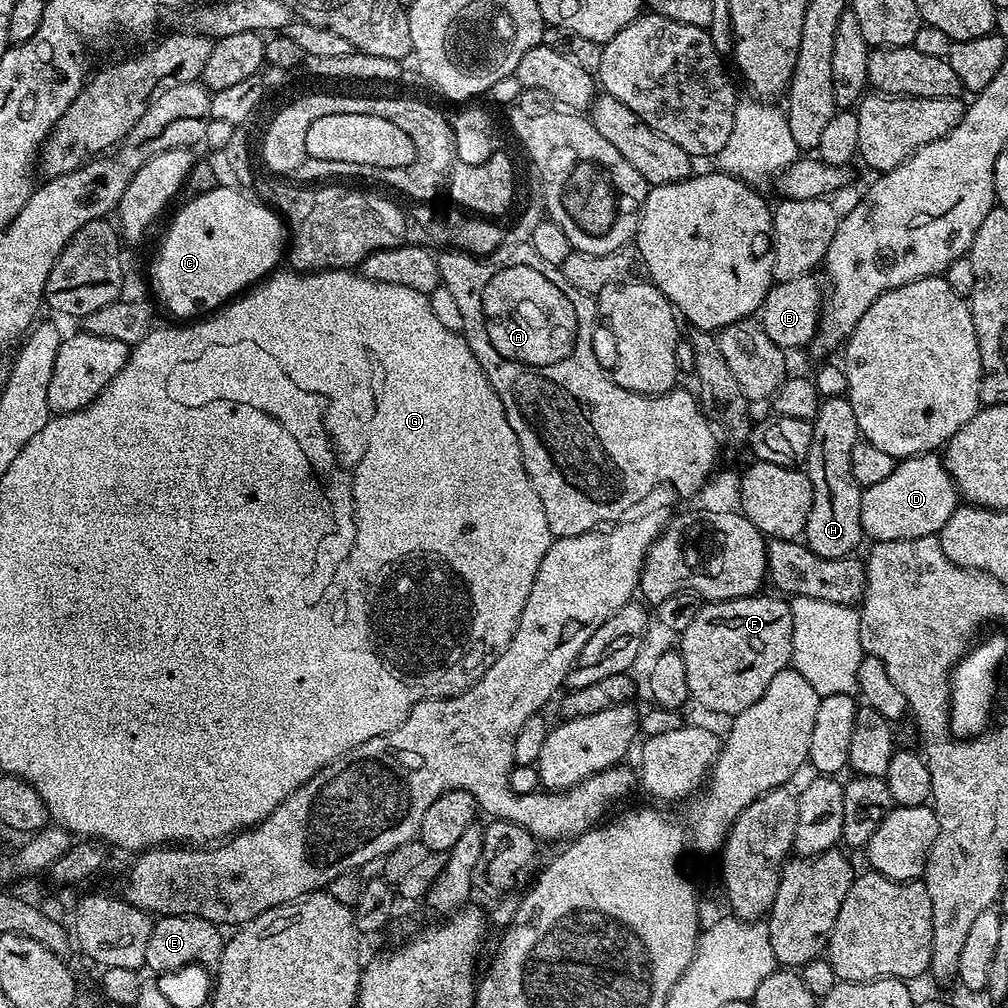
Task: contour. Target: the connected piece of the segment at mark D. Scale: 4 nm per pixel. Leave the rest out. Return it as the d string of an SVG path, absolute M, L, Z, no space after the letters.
M939 455L909 456L901 459L896 465L894 474L888 475L883 482L863 489L860 493L860 517L864 527L865 537L869 541L909 540L923 536L936 536L946 526L946 522L958 507L958 493L952 475L944 469L944 461Z

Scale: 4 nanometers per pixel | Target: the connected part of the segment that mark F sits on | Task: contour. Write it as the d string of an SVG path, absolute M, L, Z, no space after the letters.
M776 594L764 595L705 603L694 622L690 622L690 626L686 626L686 630L678 636L678 651L682 654L682 662L686 662L686 686L689 697L712 712L721 712L725 718L736 716L742 710L746 710L746 706L754 706L754 702L758 702L758 698L766 694L770 678L774 678L778 670L789 667L792 662L791 603Z

